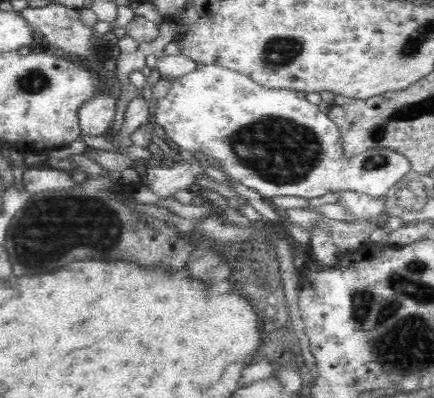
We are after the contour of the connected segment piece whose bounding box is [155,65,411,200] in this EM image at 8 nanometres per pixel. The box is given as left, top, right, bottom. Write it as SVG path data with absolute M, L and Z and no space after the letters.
M198 65L196 70L181 76L172 83L172 88L164 98L160 98L156 104L155 120L158 126L164 130L168 141L172 146L184 148L194 154L202 152L202 154L212 156L222 167L222 171L230 178L234 178L252 190L256 190L266 198L272 196L299 196L303 199L318 199L320 196L329 194L329 192L337 192L342 190L353 190L354 192L366 193L373 198L384 196L389 188L396 184L403 176L411 171L409 160L402 154L398 154L389 148L372 148L361 153L349 156L349 153L342 151L342 136L340 127L327 114L322 113L318 109L318 105L310 103L306 98L299 98L298 92L287 90L287 88L266 88L259 86L249 78L249 76L239 74L239 72L230 71L218 65Z

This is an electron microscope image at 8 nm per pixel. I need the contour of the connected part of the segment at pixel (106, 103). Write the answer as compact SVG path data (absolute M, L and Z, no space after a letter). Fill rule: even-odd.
M114 90L98 92L88 102L82 104L78 112L79 127L82 134L102 136L112 127L116 114L116 98Z

